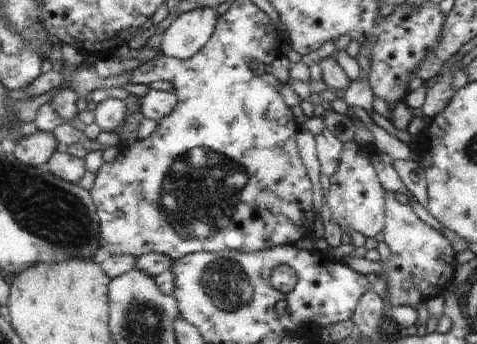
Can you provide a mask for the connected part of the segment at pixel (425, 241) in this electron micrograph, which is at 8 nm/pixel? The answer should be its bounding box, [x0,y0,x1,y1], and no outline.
[346,192,459,309]

